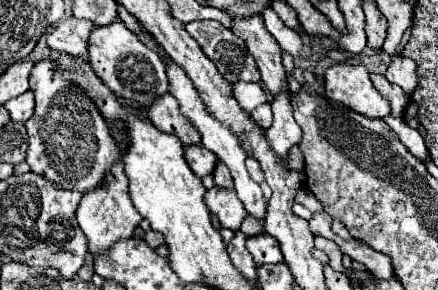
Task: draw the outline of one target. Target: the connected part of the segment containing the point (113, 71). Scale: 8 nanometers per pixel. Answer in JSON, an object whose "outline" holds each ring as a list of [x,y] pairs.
{"outline":[[[118,18],[108,26],[94,28],[90,34],[90,46],[88,46],[88,60],[96,74],[112,88],[114,94],[122,96],[124,100],[138,102],[142,108],[148,108],[158,96],[168,92],[168,78],[164,70],[164,62],[156,52],[150,48],[144,48],[136,36],[124,26],[124,22]]]}

